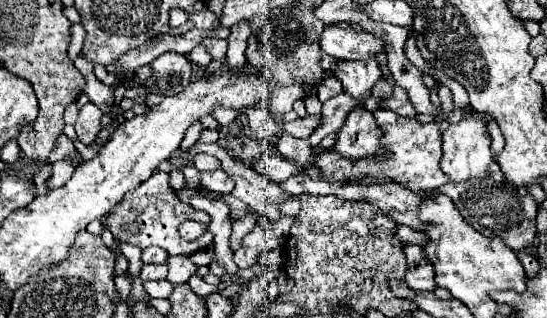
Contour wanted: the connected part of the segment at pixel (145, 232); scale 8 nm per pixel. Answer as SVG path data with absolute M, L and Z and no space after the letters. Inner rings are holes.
M155 172L151 178L147 178L137 190L131 190L129 194L125 194L125 198L113 208L111 216L103 218L101 224L105 228L109 228L113 232L113 236L117 240L123 240L123 242L129 242L129 244L135 244L139 248L147 248L147 246L159 246L163 250L167 250L171 256L173 254L195 254L197 250L203 250L203 248L209 248L213 246L213 234L211 232L205 232L203 236L199 236L195 242L185 242L181 236L179 236L179 224L185 222L185 220L197 220L197 222L205 222L209 224L209 216L201 210L189 206L189 204L183 204L173 188L169 186L169 174L165 172ZM125 224L137 224L139 226L139 232L135 236L129 236L123 226Z

